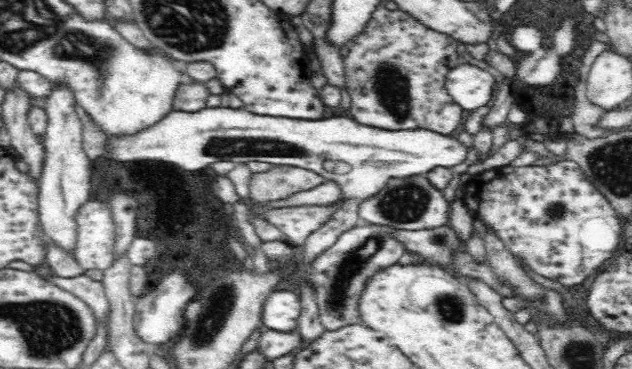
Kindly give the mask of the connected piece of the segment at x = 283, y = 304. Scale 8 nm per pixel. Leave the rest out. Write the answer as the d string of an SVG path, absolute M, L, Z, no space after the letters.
M278 290L266 300L261 320L268 328L287 333L297 328L300 314L302 314L300 296L292 290Z

